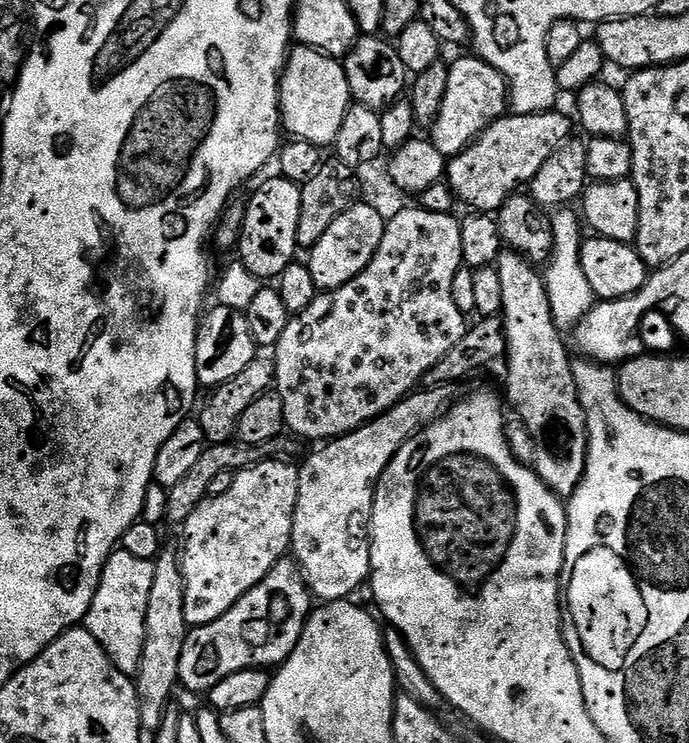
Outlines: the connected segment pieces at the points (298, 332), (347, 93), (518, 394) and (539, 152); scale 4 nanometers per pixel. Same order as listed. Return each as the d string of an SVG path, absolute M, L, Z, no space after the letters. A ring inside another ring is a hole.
M419 206L404 208L401 212L394 213L385 223L382 246L378 246L370 266L366 266L366 270L362 270L362 274L358 274L358 278L346 282L346 286L336 288L332 292L321 291L314 298L314 302L310 302L310 306L306 306L306 310L295 313L289 319L286 330L274 349L274 363L276 365L274 391L282 398L284 427L293 437L299 438L301 441L304 439L327 442L337 440L339 436L344 436L348 432L360 428L363 424L370 423L386 410L393 408L399 400L404 399L423 381L425 374L440 359L446 354L450 354L450 350L454 350L454 346L458 346L458 342L462 342L466 331L466 323L464 324L466 316L465 313L458 310L458 306L454 306L452 291L454 290L454 274L458 274L458 270L464 264L464 255L462 254L460 220L454 217L455 215L452 214L434 214Z
M303 46L293 47L289 51L284 70L280 73L280 123L289 137L321 146L335 145L338 130L342 130L342 120L346 118L352 103L352 91L346 82L344 65L337 57L328 56L318 48Z
M504 250L501 251L500 256L497 258L496 263L494 267L498 270L498 279L500 281L500 285L502 285L502 319L504 322L504 336L508 340L508 347L506 349L506 361L508 360L508 400L507 403L510 405L512 403L512 408L514 411L517 412L519 423L523 424L525 428L527 428L528 432L531 434L533 441L534 441L534 457L536 456L536 461L534 461L534 467L536 472L539 474L539 476L542 478L542 482L546 487L550 489L551 492L556 493L557 496L561 498L571 498L574 493L576 493L576 488L579 486L579 484L582 482L582 478L584 477L584 471L586 470L586 458L588 457L588 427L586 426L586 414L582 410L582 402L578 398L578 386L574 382L574 374L572 373L572 365L574 363L573 357L568 357L568 348L566 345L564 345L564 340L562 337L561 329L556 327L556 319L552 316L552 311L550 310L550 298L548 297L548 291L546 290L546 286L544 285L544 278L541 272L541 269L537 267L537 265L532 264L529 262L528 259L526 259L525 256L518 255L517 252L511 251L511 250Z
M560 110L546 112L531 112L525 116L505 114L495 120L489 128L485 128L466 148L460 149L446 164L446 183L452 188L453 197L469 209L495 214L512 196L517 195L523 186L531 185L534 174L542 170L546 158L554 154L573 135L572 124L560 113Z

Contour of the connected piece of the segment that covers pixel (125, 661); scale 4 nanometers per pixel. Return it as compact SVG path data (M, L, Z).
M117 550L109 556L106 566L102 570L102 578L98 582L98 590L94 594L94 602L90 602L90 610L84 616L82 624L90 634L106 650L110 662L122 670L122 674L135 677L138 666L142 662L142 646L146 642L146 602L150 602L150 586L154 583L153 561L138 558L135 554L126 554Z

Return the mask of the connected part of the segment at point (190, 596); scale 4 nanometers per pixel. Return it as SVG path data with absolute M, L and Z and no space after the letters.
M275 458L264 460L260 464L256 464L251 468L243 468L237 471L232 477L232 485L230 490L226 490L226 494L218 494L217 496L208 496L194 509L187 521L182 525L184 531L184 552L180 556L180 569L182 570L182 578L184 579L184 589L186 590L186 622L192 628L201 628L210 622L214 622L218 618L222 618L222 614L226 614L226 610L230 610L235 604L242 599L250 590L254 590L254 586L258 586L258 582L262 582L262 578L266 578L266 574L270 574L270 570L279 560L285 559L289 555L292 546L292 527L294 526L294 510L298 506L298 482L300 481L300 469L294 463L287 464L289 461L284 458Z

